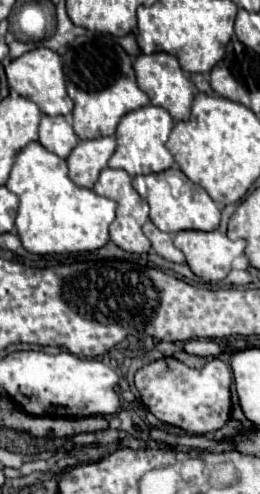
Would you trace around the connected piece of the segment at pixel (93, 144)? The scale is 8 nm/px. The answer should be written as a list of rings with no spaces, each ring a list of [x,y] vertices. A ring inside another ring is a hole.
[[[99,137],[99,139],[87,139],[79,141],[77,147],[67,157],[69,165],[69,177],[79,187],[91,189],[99,177],[99,173],[107,167],[107,161],[111,159],[117,143],[115,137]]]

